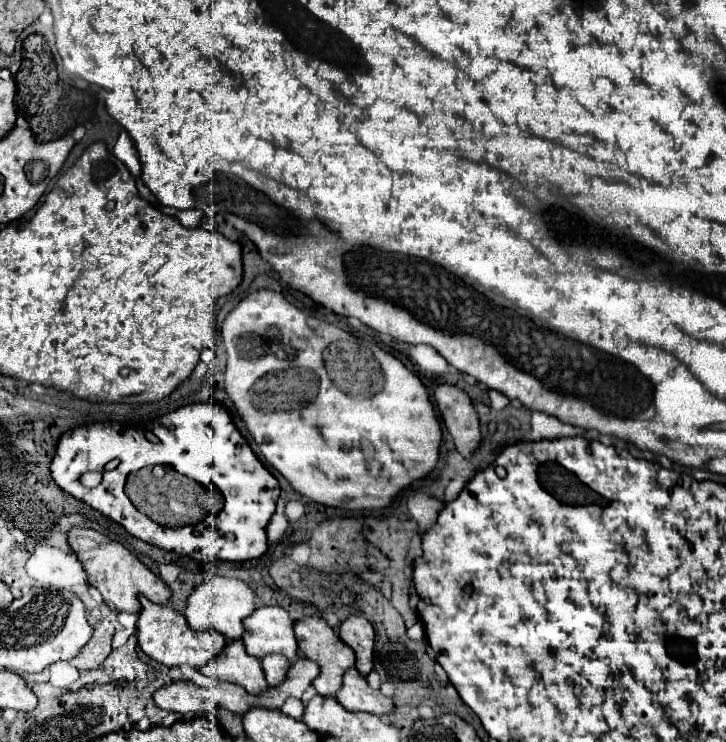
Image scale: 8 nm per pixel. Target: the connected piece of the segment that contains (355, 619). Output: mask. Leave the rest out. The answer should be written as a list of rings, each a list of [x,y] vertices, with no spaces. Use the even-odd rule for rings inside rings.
[[[348,616],[338,626],[338,636],[354,650],[356,668],[366,676],[372,670],[372,650],[374,650],[374,628],[364,616]]]

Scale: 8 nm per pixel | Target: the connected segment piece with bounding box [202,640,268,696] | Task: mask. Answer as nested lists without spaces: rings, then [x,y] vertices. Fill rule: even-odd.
[[[232,640],[230,646],[218,654],[218,658],[212,658],[208,666],[202,668],[202,672],[222,682],[240,684],[248,694],[254,696],[260,696],[268,690],[260,660],[250,658],[240,640]]]

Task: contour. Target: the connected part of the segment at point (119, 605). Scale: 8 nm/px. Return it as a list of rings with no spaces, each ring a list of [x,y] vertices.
[[[88,528],[70,530],[68,542],[74,554],[78,556],[78,560],[82,562],[84,570],[88,572],[90,584],[100,590],[104,602],[112,606],[116,612],[140,614],[138,612],[142,610],[142,604],[138,600],[140,596],[146,596],[150,602],[156,602],[156,604],[164,604],[164,606],[170,604],[170,598],[172,598],[170,588],[156,574],[152,574],[134,554],[130,554],[122,544],[108,540],[104,534],[88,530]]]

